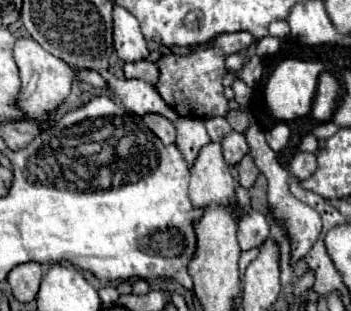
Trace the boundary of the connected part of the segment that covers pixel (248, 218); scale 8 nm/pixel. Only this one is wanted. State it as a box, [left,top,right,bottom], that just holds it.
[236,186,270,252]

